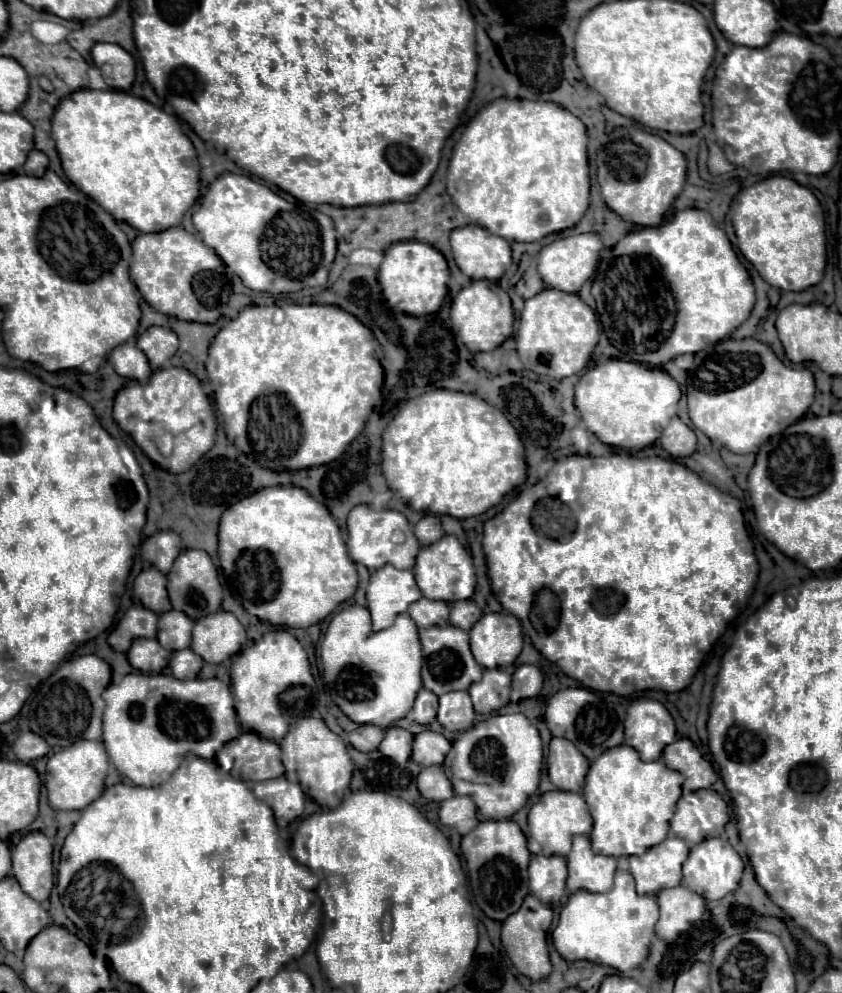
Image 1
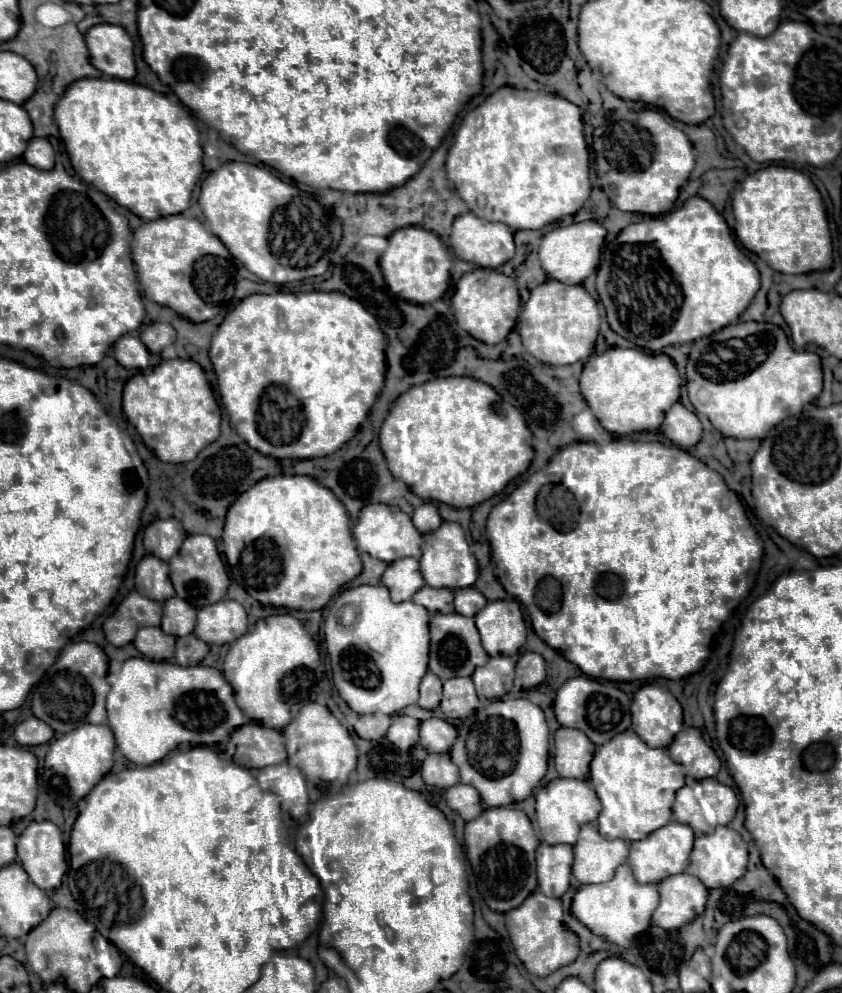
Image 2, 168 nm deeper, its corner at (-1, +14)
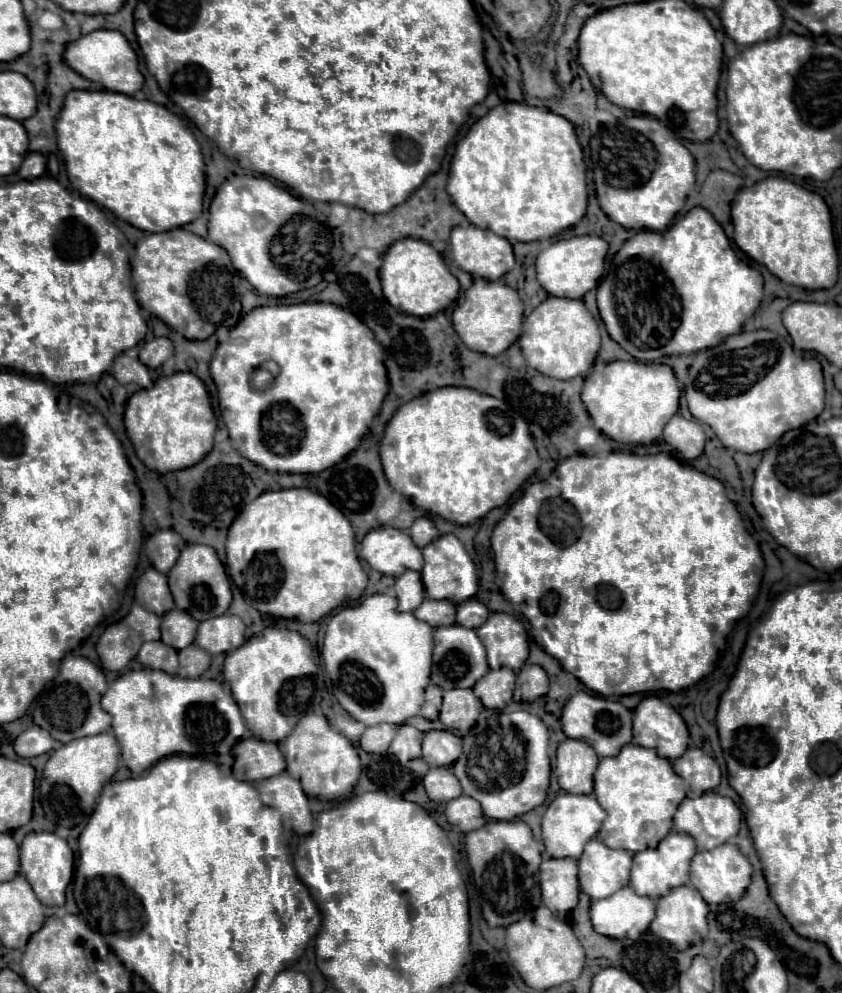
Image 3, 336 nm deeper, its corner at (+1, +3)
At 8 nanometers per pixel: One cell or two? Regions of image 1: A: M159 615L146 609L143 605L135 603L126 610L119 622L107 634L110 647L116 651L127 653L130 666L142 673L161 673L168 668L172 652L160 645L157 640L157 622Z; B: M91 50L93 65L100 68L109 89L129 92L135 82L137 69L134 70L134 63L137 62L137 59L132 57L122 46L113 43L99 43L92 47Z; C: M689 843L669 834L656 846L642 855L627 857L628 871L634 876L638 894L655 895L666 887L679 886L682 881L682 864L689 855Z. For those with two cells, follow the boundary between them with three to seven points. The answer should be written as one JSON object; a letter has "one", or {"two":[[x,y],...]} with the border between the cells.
{"A":{"two":[[156,639],[142,636],[136,637],[126,651]]},"B":"one","C":"one"}

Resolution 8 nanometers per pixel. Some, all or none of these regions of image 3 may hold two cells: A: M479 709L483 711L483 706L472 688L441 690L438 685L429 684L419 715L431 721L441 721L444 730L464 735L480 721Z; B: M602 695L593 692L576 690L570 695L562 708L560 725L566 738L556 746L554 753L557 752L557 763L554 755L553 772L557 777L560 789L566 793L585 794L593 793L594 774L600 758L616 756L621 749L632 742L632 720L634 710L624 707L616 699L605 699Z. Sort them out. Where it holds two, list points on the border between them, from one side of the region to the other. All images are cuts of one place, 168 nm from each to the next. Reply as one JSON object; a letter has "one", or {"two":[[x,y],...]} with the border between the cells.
{"A":{"two":[[442,690],[441,705],[438,719]]},"B":{"two":[[566,738],[584,740],[599,758]]}}

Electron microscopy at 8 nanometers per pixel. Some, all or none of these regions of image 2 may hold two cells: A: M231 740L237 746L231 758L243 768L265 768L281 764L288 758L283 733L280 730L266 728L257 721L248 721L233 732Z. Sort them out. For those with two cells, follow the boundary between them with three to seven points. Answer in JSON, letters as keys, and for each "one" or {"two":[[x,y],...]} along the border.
{"A":"one"}

